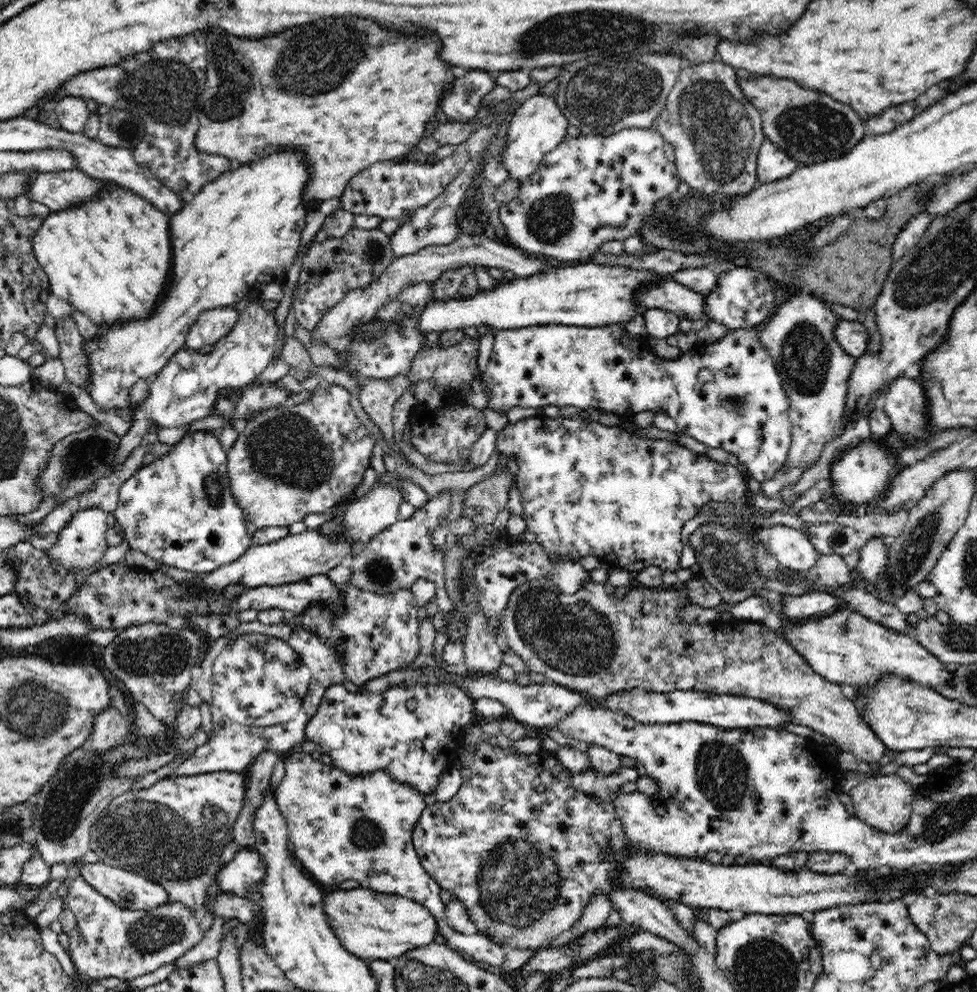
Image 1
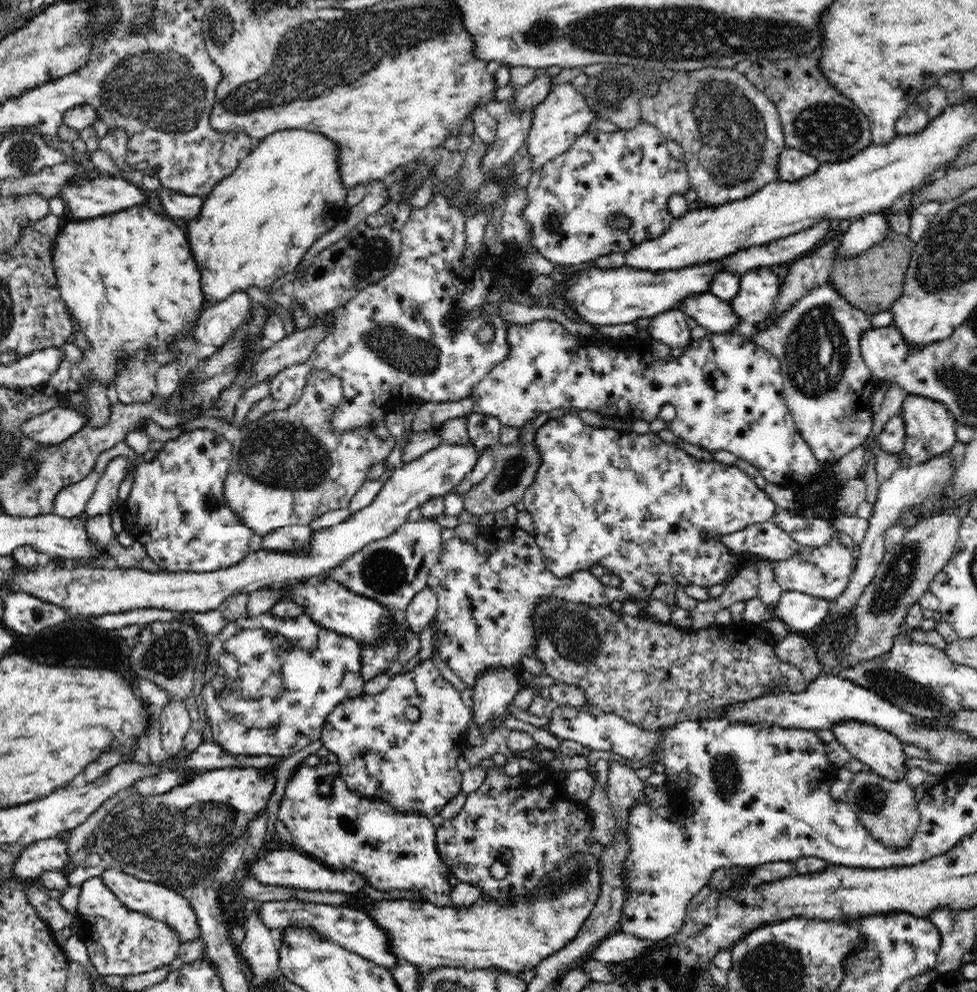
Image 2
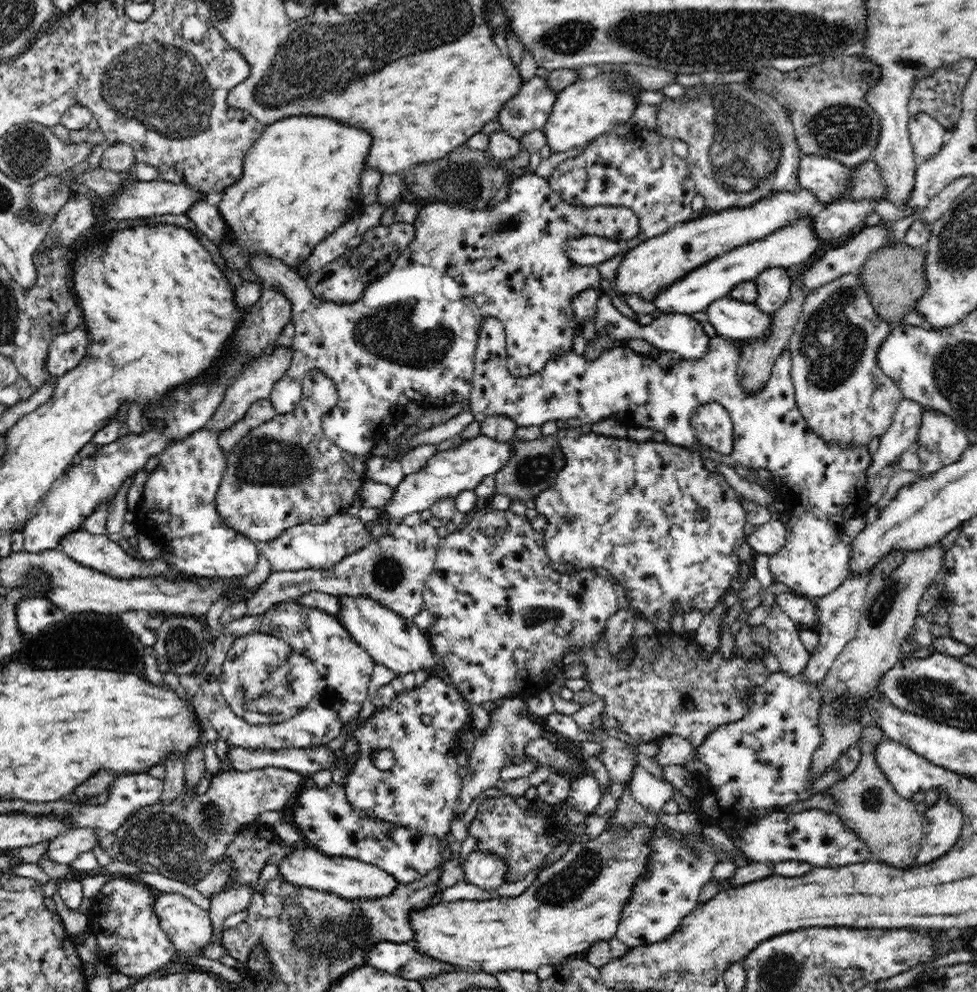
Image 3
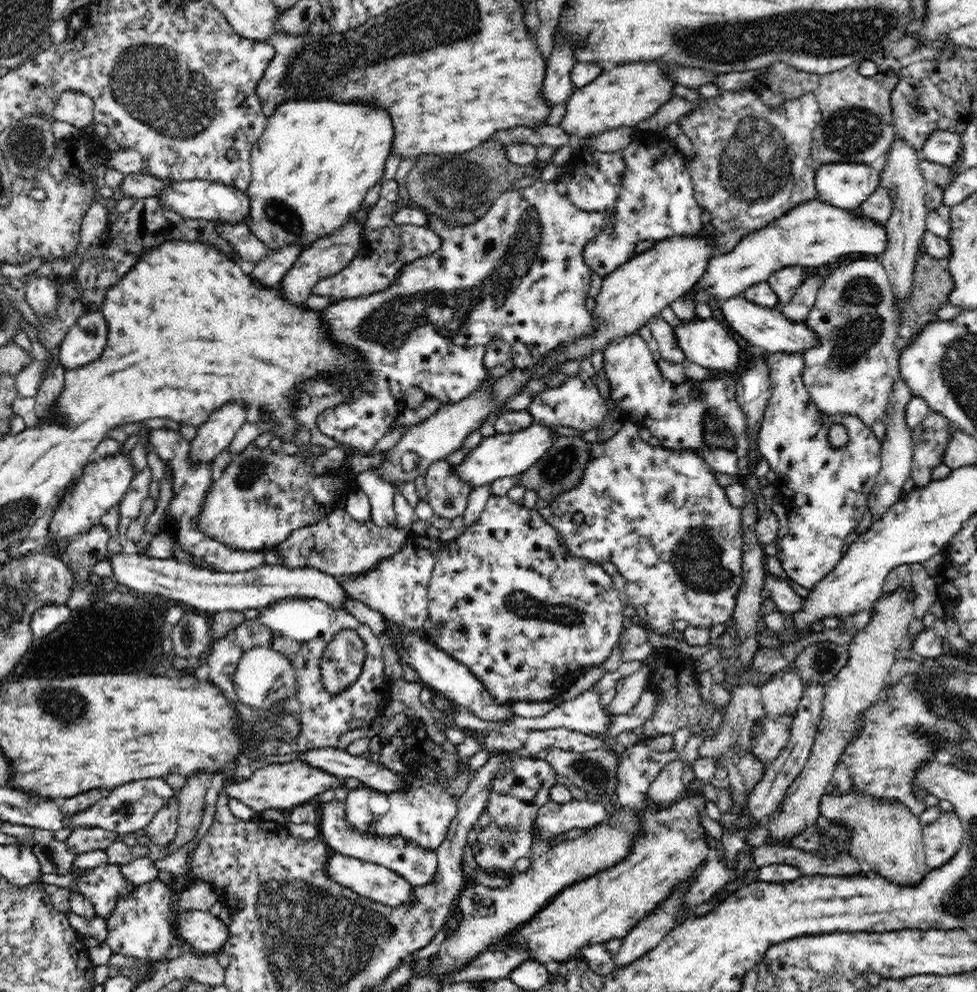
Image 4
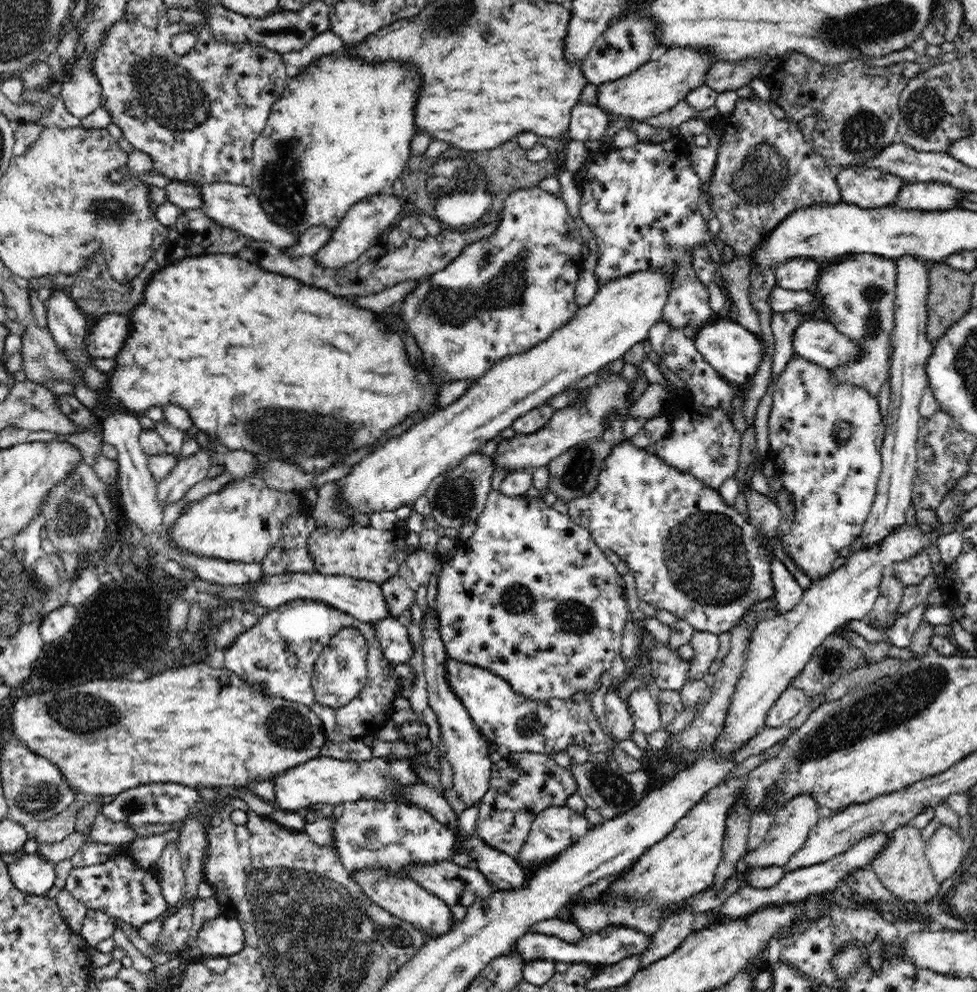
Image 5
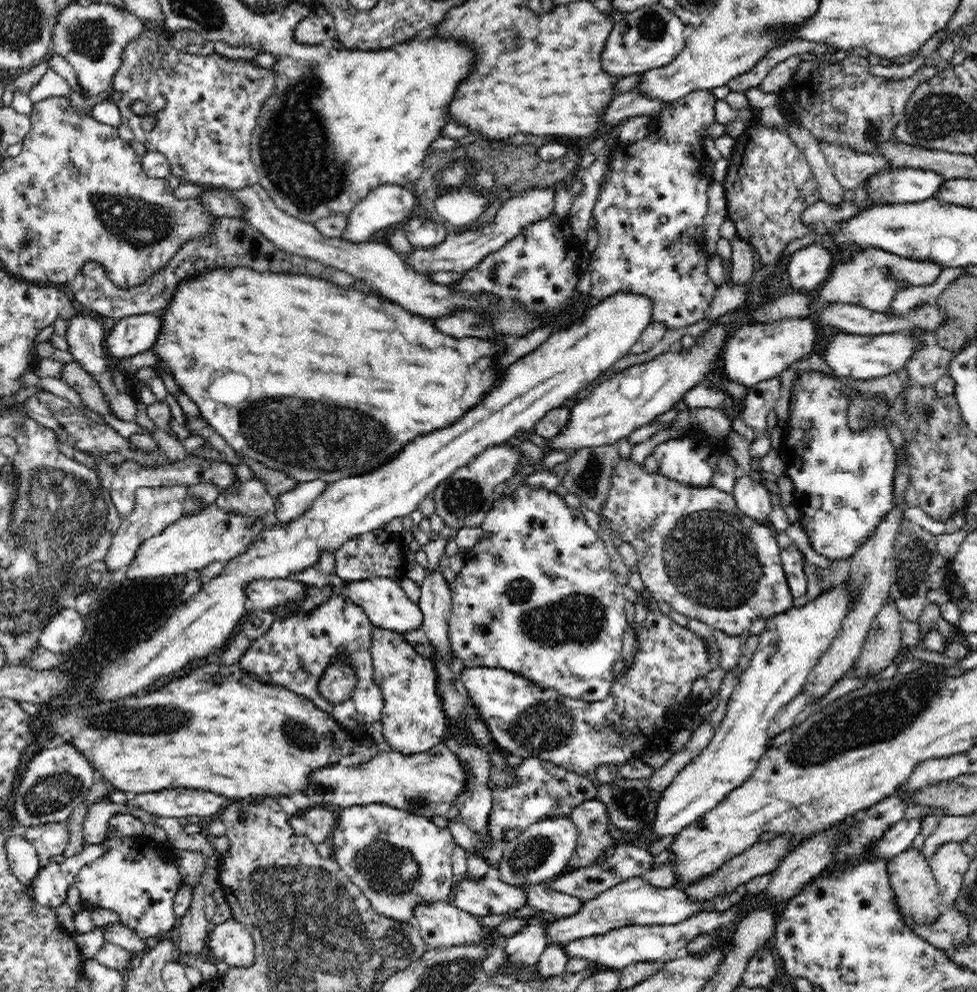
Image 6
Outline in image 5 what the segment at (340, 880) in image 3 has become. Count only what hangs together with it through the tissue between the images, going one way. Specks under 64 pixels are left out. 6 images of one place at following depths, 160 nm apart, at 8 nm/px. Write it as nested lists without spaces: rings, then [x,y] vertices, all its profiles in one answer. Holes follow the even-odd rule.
[[[380,867],[360,870],[352,877],[376,905],[388,912],[390,917],[412,923],[416,930],[423,932],[424,935],[438,939],[439,936],[447,935],[447,932],[455,926],[451,926],[451,917],[454,914],[453,912],[450,913],[450,906],[439,896],[424,890],[412,878],[395,878],[392,873],[388,873]]]

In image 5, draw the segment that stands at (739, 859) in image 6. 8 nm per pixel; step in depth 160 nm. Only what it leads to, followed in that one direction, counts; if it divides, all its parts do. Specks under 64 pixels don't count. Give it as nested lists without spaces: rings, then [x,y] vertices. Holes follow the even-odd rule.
[[[802,794],[776,811],[772,826],[768,829],[762,844],[757,845],[754,850],[747,850],[742,856],[748,868],[784,866],[790,857],[802,848],[810,830],[821,819],[818,814],[819,807],[812,795]]]

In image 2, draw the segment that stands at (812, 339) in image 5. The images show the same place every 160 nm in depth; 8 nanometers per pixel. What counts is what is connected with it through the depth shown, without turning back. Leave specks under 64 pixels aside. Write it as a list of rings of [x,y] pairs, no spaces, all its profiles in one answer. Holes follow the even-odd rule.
[[[709,292],[690,296],[679,309],[685,315],[694,318],[698,325],[704,326],[708,333],[726,334],[741,323],[732,312],[728,301]]]

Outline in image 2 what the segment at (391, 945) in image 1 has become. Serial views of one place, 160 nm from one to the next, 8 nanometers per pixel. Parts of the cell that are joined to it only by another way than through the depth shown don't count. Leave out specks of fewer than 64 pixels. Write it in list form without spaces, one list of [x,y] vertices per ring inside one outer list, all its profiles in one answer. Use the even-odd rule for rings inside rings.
[[[574,853],[557,868],[546,872],[527,898],[521,895],[498,901],[484,897],[488,899],[484,906],[476,902],[468,908],[435,905],[424,900],[382,899],[364,903],[361,910],[386,931],[392,943],[390,952],[417,968],[484,971],[484,968],[498,966],[508,973],[523,973],[534,970],[576,936],[598,900],[600,876],[594,855]]]

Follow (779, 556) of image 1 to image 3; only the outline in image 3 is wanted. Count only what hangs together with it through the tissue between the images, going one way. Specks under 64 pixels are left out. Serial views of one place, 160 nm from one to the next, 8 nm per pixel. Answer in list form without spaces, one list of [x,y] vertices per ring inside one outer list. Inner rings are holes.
[[[766,522],[758,525],[748,536],[748,545],[756,554],[767,554],[769,557],[780,552],[786,545],[786,525],[779,522]]]

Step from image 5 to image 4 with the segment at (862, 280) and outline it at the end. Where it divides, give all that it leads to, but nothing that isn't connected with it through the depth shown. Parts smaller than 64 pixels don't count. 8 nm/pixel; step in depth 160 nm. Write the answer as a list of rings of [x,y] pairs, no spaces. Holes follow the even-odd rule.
[[[876,257],[840,265],[821,281],[814,306],[804,320],[816,335],[817,345],[806,349],[802,356],[806,361],[804,385],[822,413],[830,413],[836,419],[842,414],[852,416],[854,413],[867,424],[874,424],[876,420],[886,422],[884,416],[888,408],[888,396],[892,394],[892,384],[898,376],[897,352],[893,348],[898,336],[898,320],[893,312],[893,301],[894,294],[886,269]]]

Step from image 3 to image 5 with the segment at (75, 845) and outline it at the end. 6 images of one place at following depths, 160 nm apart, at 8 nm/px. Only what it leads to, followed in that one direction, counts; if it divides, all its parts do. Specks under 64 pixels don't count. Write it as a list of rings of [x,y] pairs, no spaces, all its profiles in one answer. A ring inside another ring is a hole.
[[[101,812],[98,813],[89,833],[85,836],[85,842],[98,842],[119,846],[130,844],[135,839],[136,828],[126,826],[123,822],[112,822]]]

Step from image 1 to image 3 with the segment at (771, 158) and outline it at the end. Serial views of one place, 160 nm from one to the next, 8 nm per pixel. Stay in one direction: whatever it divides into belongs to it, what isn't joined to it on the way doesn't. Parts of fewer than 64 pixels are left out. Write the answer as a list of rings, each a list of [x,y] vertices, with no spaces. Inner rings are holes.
[[[804,155],[799,164],[799,186],[822,202],[821,206],[838,202],[850,192],[854,167],[818,155]]]

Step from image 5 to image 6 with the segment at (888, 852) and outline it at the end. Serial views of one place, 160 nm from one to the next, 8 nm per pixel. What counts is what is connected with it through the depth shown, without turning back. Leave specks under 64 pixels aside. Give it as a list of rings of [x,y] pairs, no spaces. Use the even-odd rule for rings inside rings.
[[[910,847],[891,857],[888,871],[891,887],[895,891],[895,899],[898,900],[900,908],[906,911],[909,918],[912,918],[913,922],[919,926],[936,922],[940,916],[938,907],[941,905],[939,885],[934,878],[929,860],[922,857],[922,851]]]

